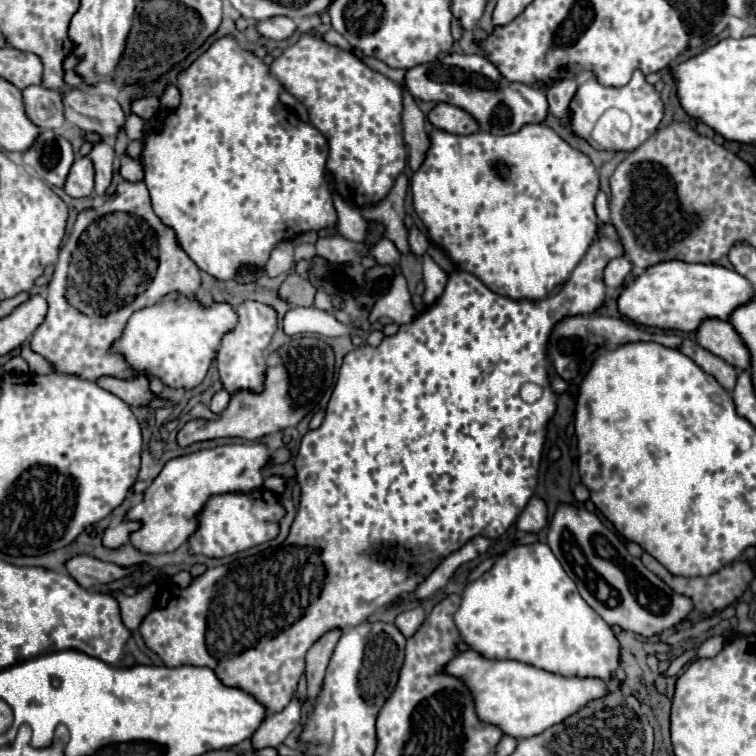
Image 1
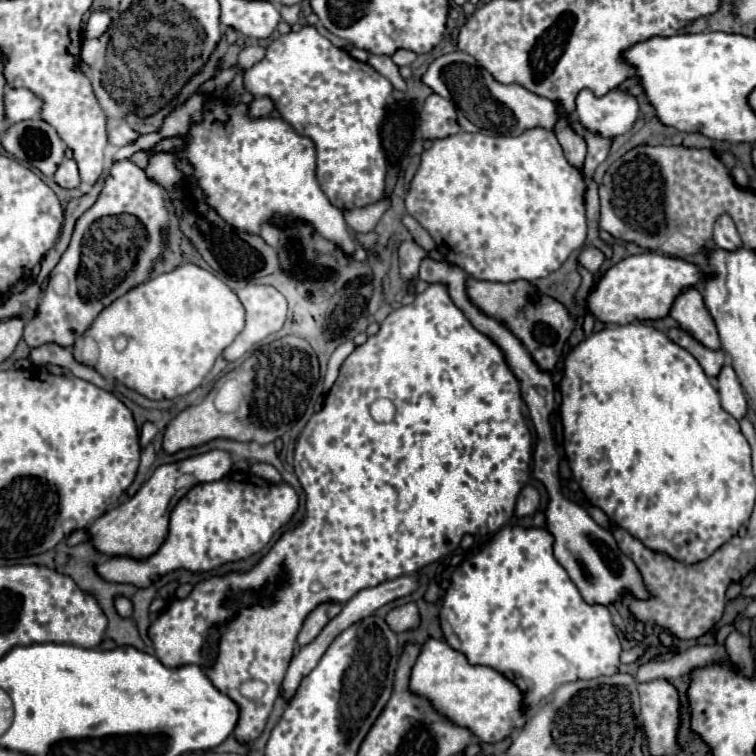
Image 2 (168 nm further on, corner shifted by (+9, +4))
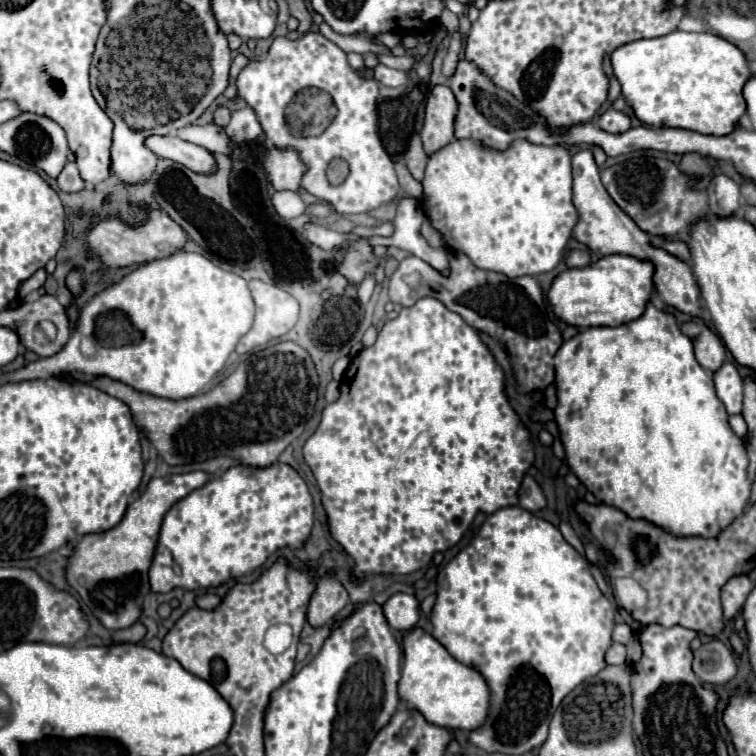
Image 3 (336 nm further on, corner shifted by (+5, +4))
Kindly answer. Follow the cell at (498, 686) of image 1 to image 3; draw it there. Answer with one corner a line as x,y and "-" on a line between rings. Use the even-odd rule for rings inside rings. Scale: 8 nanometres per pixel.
414,628
404,638
404,666
400,678
400,698
408,708
418,710
430,724
452,730
478,730
490,714
490,688
484,676
458,662
432,634

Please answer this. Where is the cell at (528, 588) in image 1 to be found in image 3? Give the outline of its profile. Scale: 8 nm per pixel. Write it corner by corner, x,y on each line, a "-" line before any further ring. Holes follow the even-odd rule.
520,506
502,508
494,514
490,514
490,518
486,518
486,522
482,524
480,532
474,536
470,546
466,546
460,554
456,554
446,564
446,568
438,574
438,600
432,608
432,636
436,640
440,640
456,660
460,660
462,664
472,666
478,672
482,672
482,676
486,678
486,682
490,686
490,694
492,694
492,698
490,698
490,716
488,716
486,724
480,730
470,732
470,742
474,746
482,748
484,752
526,754
528,750
538,748
548,736
548,722
552,720
552,714
560,706
562,698
568,692
572,692
572,688
576,688
580,682
584,682
590,676
596,676
600,670
604,670
608,666
606,660
604,660
604,654
612,646
612,630
614,630
614,606
598,590
596,580
594,580
584,556
578,554
562,538
558,528
554,528
550,522
546,522
542,518
532,516
528,510
524,510

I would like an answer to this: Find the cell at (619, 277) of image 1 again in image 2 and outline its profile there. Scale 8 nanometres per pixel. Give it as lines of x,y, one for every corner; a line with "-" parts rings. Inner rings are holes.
586,248
578,256
578,264
584,266
586,270
590,270
590,272
598,272
602,262
604,262
604,254
598,248

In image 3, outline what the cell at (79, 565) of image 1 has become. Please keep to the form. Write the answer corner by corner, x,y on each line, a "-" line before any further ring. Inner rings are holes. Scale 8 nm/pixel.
272,464
268,468
232,466
220,478
206,482
186,498
178,500
164,516
156,554
150,566
152,592
170,592
172,588
210,588
220,586
228,578
236,578
260,568
266,558
280,546
300,548
314,524
314,506
306,482
298,472
286,464

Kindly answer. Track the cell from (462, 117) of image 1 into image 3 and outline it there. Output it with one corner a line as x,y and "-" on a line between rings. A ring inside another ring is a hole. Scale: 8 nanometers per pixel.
434,86
426,102
424,128
420,132
428,154
454,140
454,118
458,112
456,98
448,86

